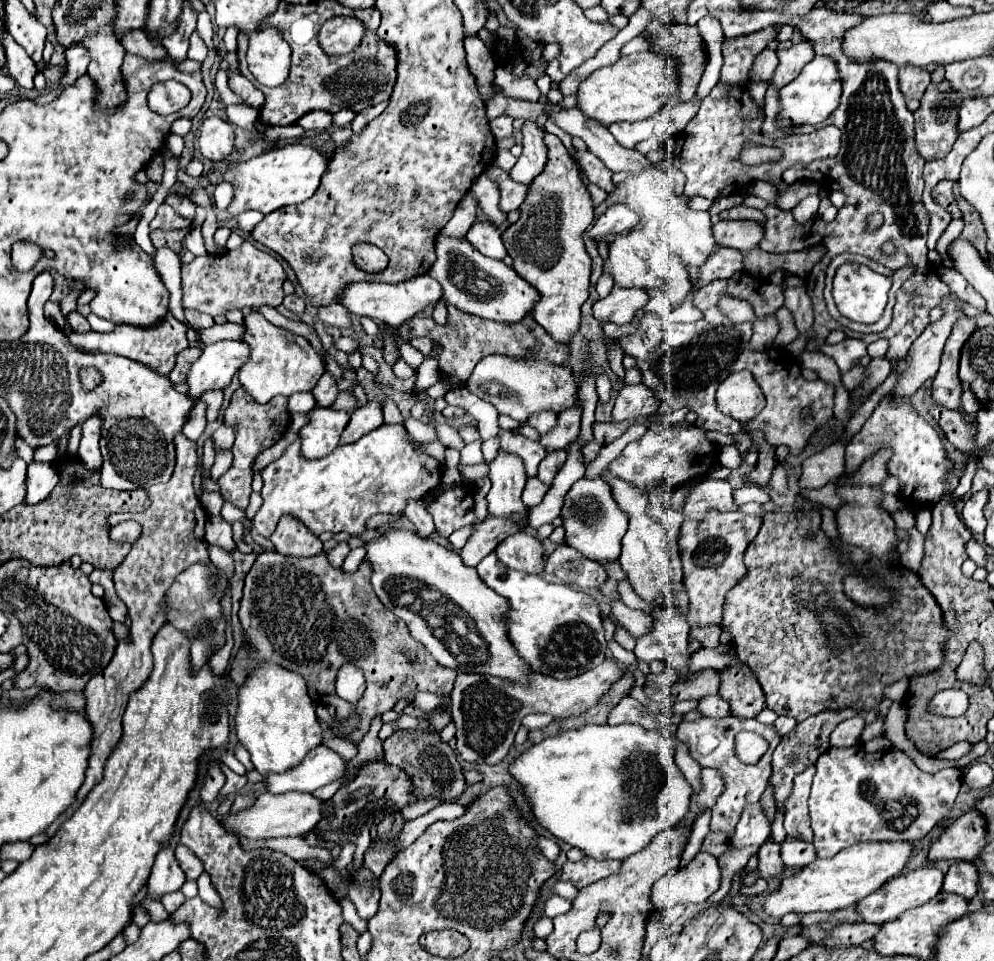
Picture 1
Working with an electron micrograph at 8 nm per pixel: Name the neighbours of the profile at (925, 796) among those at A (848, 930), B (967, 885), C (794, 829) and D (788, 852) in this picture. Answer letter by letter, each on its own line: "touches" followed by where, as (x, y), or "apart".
A: apart
B: apart
C: touches (808, 805)
D: touches (814, 849)

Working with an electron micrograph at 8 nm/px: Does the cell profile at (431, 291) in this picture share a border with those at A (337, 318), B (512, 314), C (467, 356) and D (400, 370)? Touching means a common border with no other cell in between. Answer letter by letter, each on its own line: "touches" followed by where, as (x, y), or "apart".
A: touches (346, 308)
B: touches (439, 285)
C: touches (404, 322)
D: touches (407, 363)

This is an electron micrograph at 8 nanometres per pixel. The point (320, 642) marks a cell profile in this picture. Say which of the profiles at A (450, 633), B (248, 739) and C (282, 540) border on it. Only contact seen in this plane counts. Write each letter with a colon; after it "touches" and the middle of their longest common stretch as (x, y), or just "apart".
A: touches (403, 620)
B: touches (298, 674)
C: touches (296, 556)

